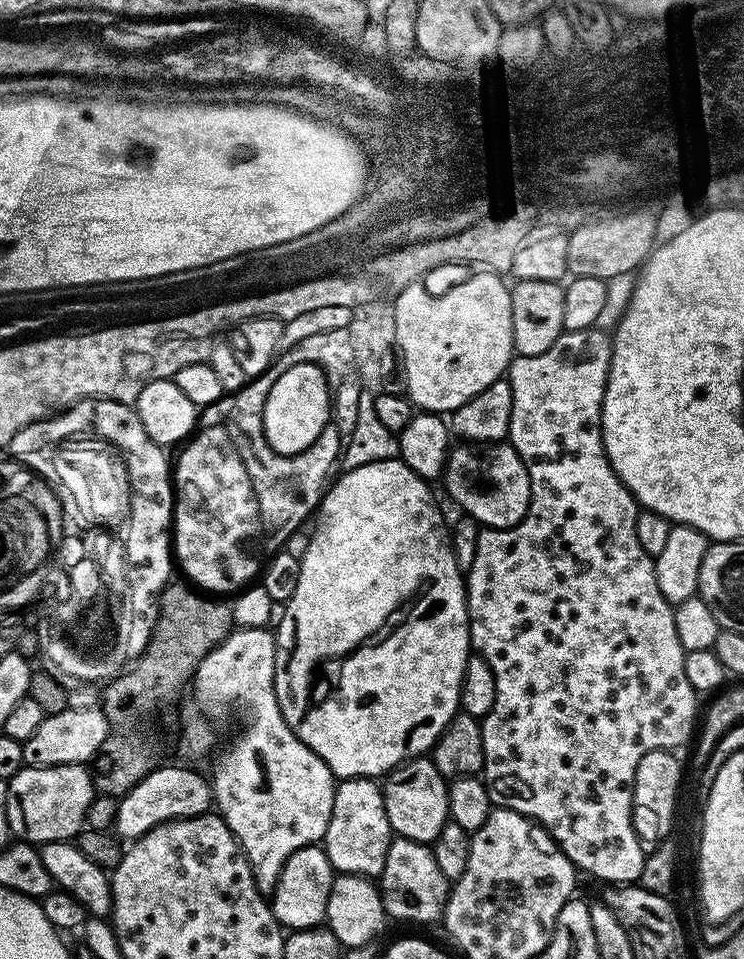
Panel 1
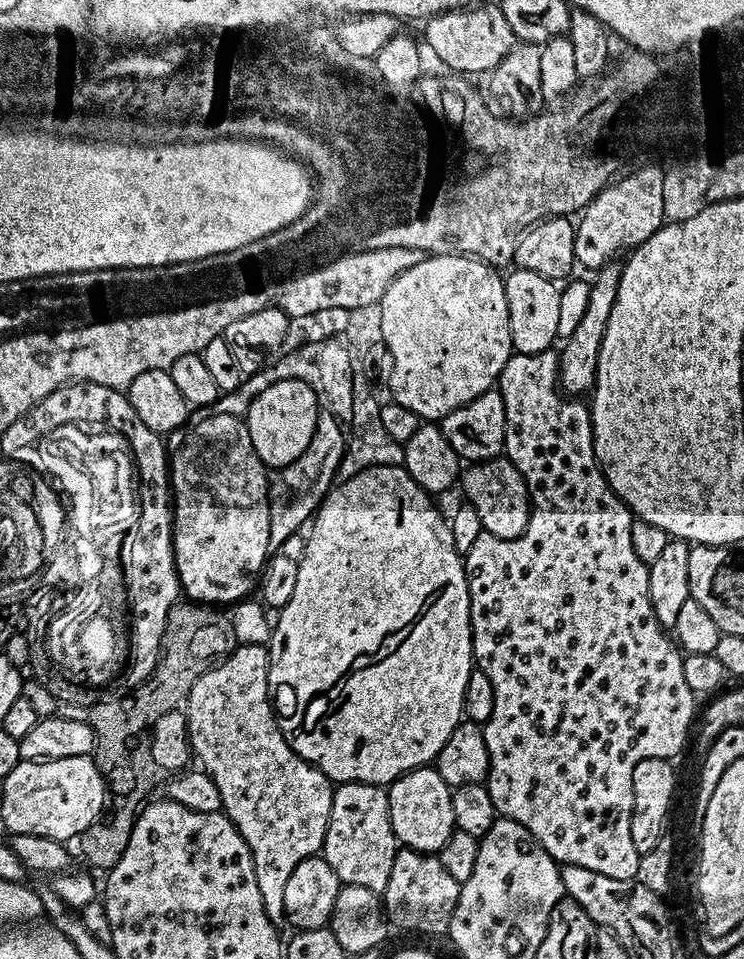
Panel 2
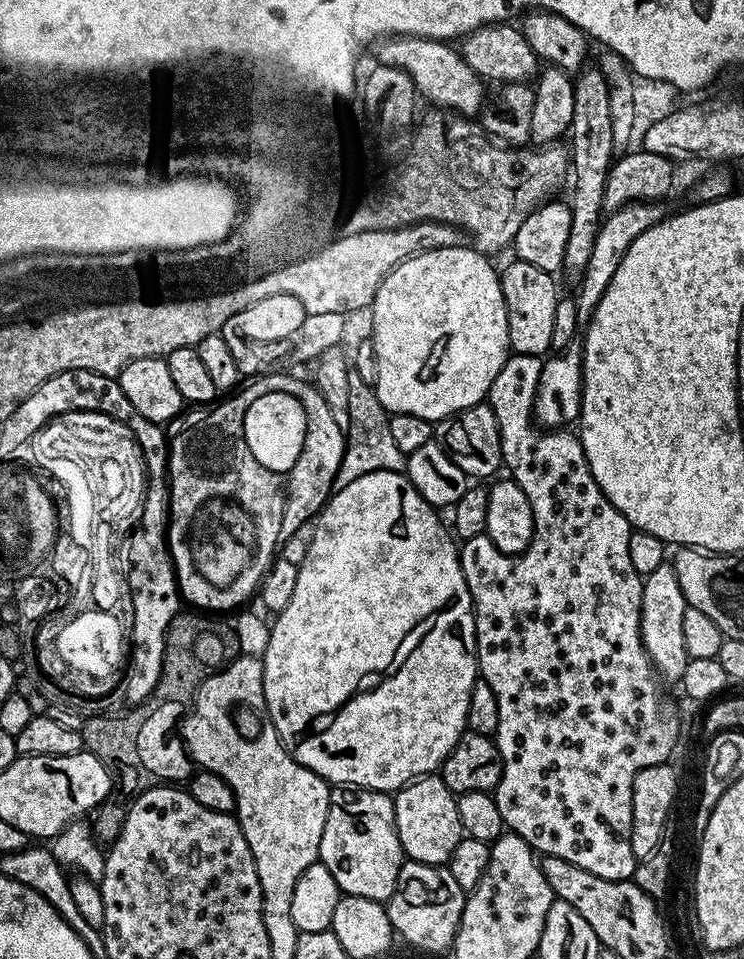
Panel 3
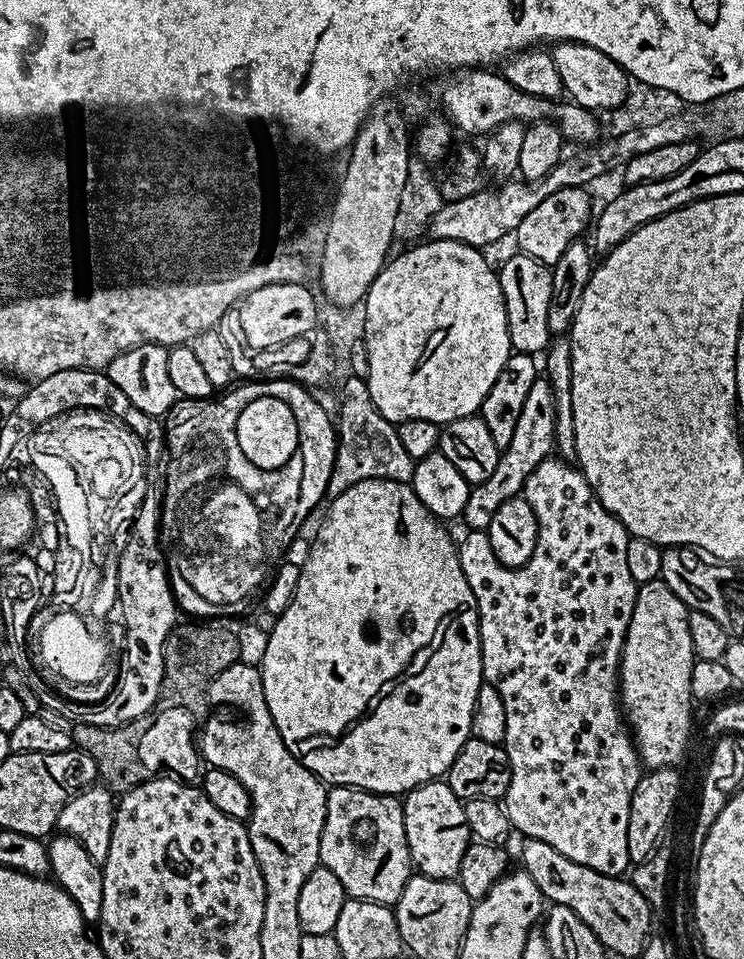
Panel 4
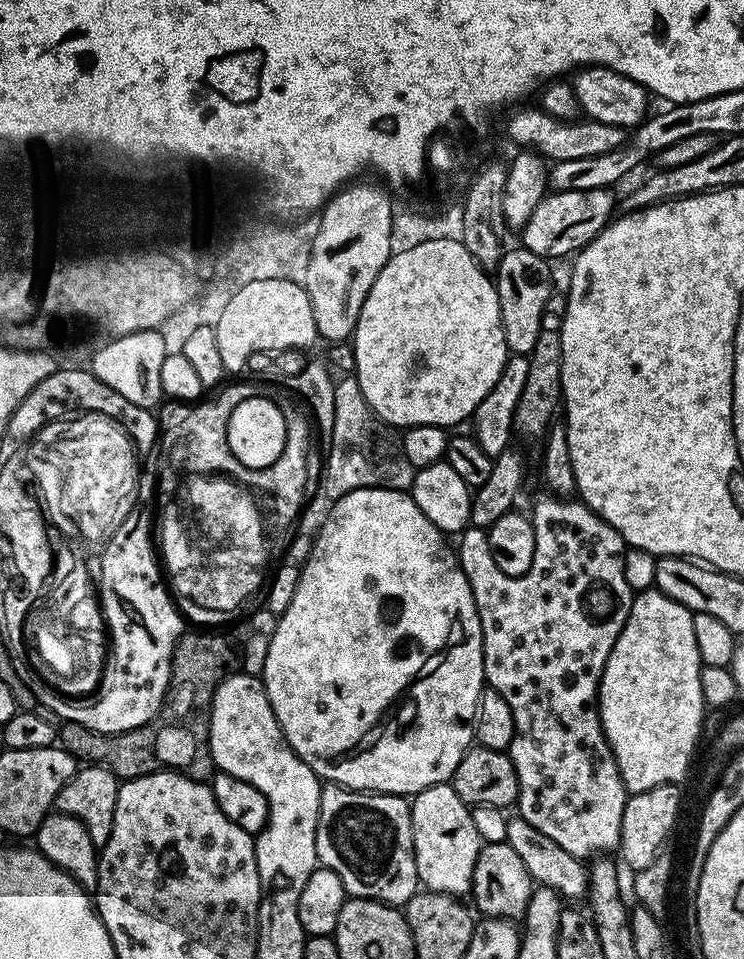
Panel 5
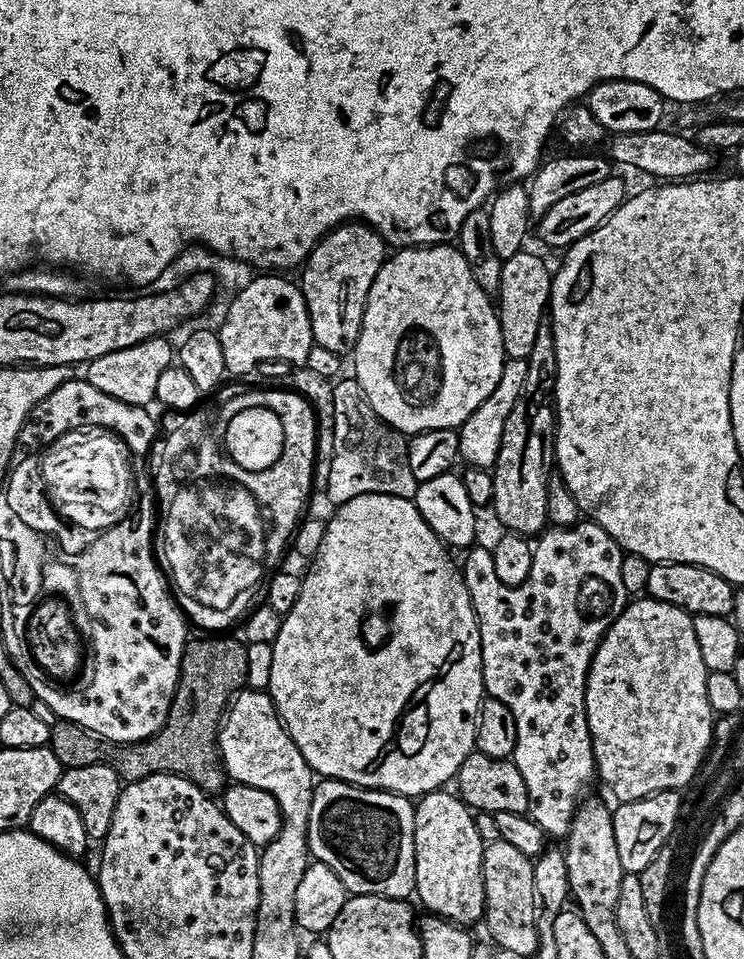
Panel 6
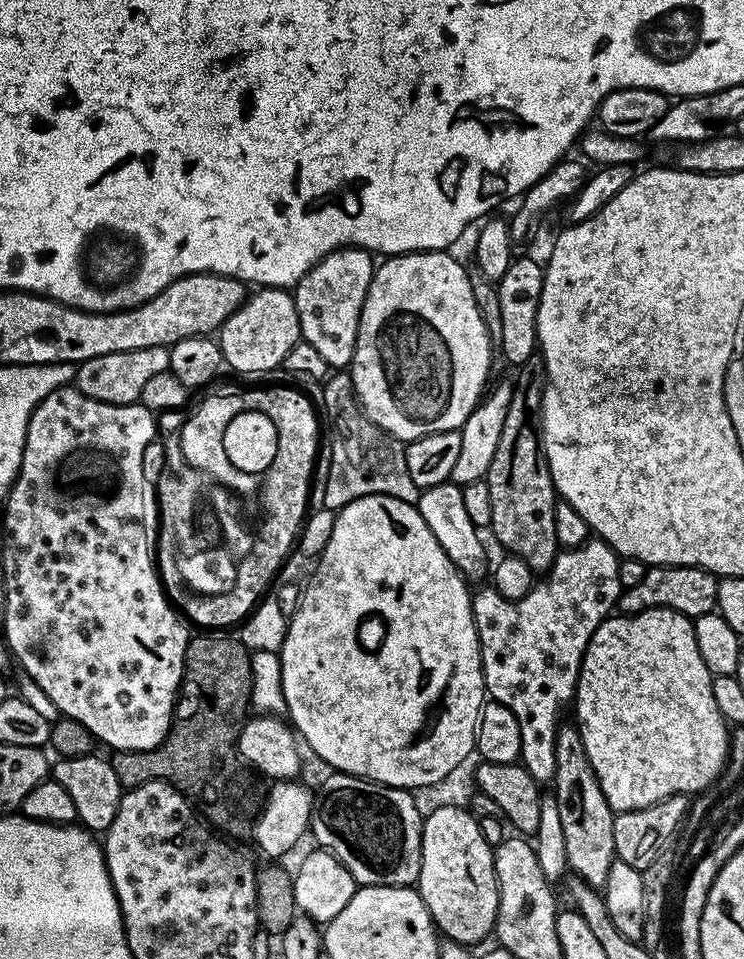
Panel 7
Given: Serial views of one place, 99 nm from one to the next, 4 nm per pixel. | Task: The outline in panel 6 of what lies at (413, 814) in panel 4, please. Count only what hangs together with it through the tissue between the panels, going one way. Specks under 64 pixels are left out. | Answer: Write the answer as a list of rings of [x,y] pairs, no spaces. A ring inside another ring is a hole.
[[[448,790],[426,792],[415,801],[416,890],[414,896],[428,907],[425,909],[433,916],[441,916],[461,926],[479,925],[484,918],[486,902],[486,890],[482,882],[482,854],[486,841],[478,834],[473,809],[469,808],[459,795],[449,792]]]

